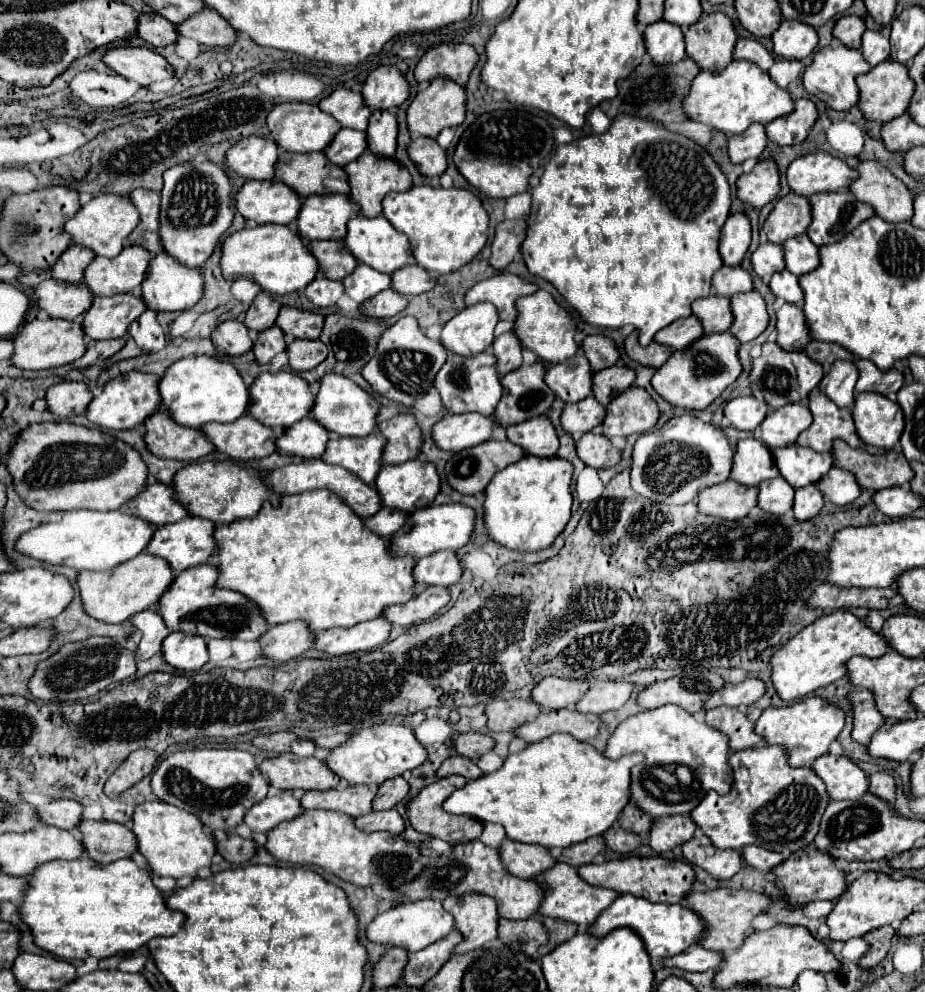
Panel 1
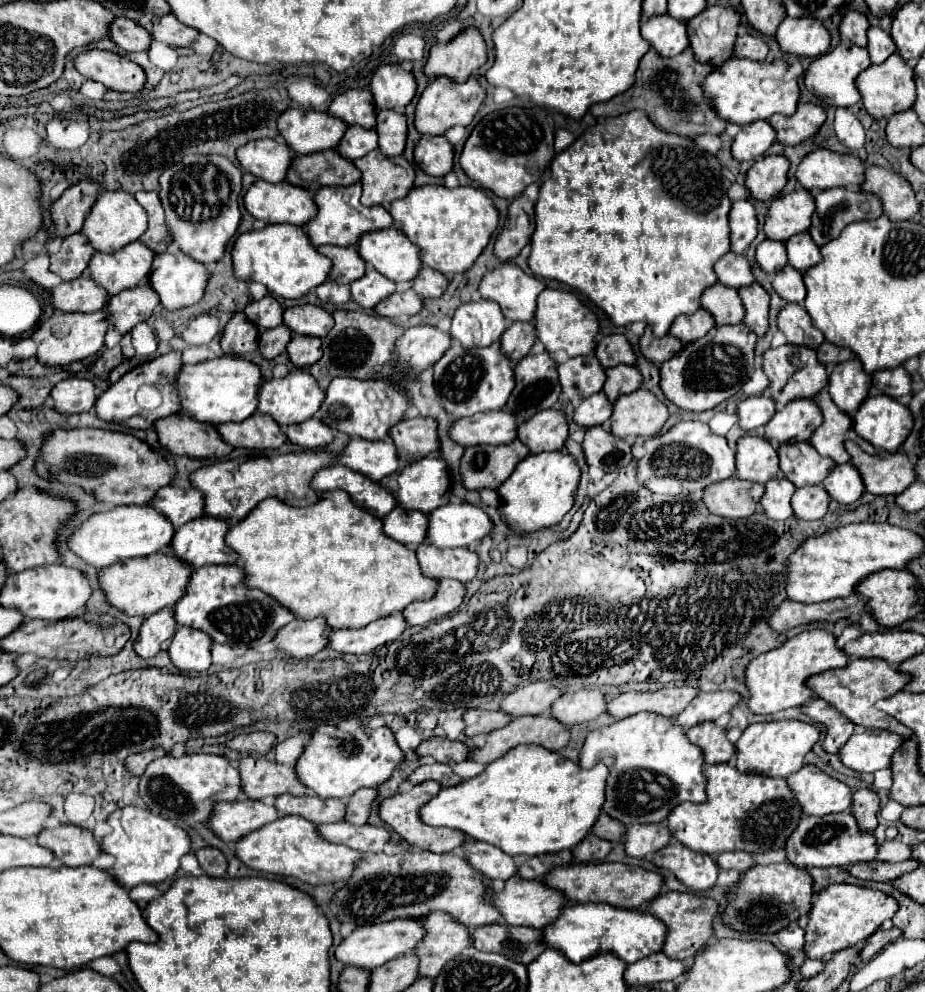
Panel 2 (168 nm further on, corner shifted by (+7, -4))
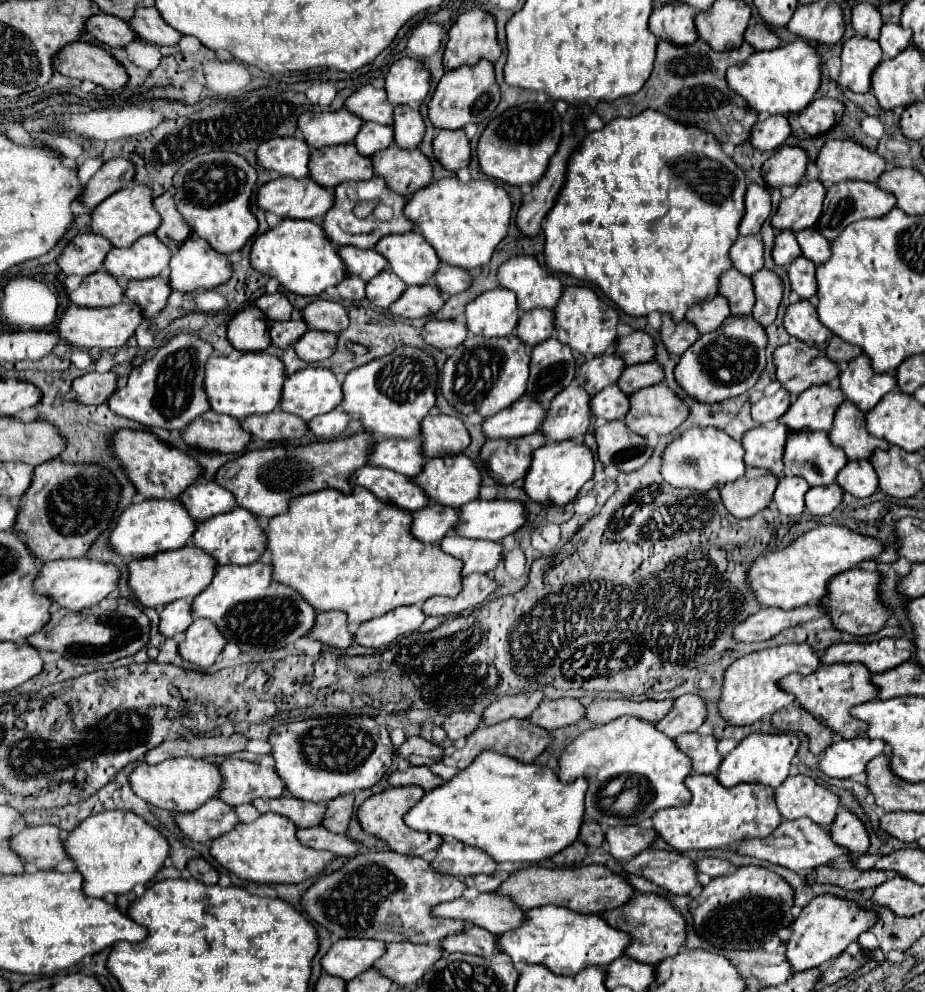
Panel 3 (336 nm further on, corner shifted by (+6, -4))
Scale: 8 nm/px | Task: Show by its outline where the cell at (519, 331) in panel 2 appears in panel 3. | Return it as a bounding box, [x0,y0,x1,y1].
[516,308,554,346]

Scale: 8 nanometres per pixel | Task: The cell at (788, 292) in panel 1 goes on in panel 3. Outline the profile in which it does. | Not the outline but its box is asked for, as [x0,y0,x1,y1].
[788,256,816,300]

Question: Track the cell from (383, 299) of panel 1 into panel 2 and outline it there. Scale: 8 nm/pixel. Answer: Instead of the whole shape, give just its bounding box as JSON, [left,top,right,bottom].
[373,290,423,318]

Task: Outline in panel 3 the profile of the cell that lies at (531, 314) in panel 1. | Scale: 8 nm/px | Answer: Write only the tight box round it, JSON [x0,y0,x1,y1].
[554,286,620,358]

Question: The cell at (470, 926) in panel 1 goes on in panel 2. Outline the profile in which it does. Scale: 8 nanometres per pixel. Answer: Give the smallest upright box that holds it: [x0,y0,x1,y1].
[415,912,473,976]

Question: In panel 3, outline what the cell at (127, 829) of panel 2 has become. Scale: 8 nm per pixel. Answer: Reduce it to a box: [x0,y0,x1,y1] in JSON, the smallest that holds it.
[64,812,168,898]

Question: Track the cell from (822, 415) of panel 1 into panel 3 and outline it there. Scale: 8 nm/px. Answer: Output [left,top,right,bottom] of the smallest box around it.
[830,400,890,460]

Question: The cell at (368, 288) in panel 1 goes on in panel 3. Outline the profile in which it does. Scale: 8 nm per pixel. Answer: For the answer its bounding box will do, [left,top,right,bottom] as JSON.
[366,268,406,310]

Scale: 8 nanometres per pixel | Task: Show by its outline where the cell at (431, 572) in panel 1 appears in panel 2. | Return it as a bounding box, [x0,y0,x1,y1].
[417,544,479,584]

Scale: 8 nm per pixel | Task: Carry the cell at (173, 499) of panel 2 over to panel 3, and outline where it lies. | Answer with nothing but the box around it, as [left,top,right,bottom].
[180,482,236,520]

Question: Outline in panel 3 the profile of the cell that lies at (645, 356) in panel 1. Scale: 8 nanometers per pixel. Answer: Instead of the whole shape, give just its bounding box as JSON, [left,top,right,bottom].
[660,314,698,358]

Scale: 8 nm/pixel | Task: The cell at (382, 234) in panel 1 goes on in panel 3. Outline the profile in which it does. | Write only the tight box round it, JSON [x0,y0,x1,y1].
[376,232,440,286]

